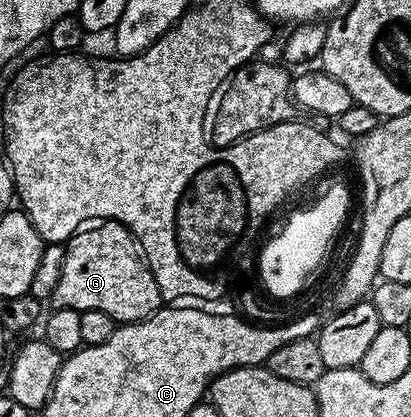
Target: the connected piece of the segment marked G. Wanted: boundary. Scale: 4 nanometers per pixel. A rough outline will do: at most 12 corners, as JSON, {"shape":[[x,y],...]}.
{"shape":[[108,224],[65,248],[57,308],[118,322],[162,307],[132,242]]}

